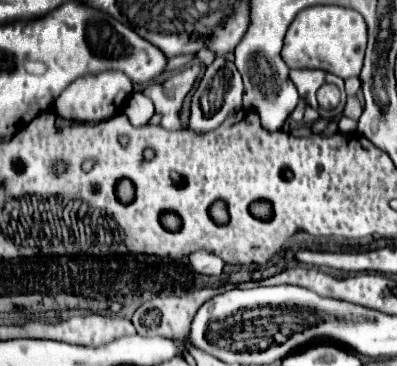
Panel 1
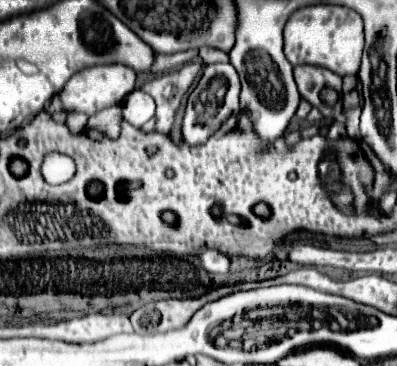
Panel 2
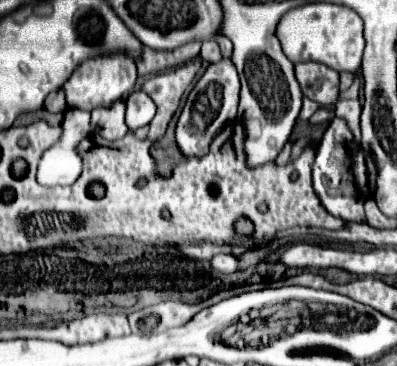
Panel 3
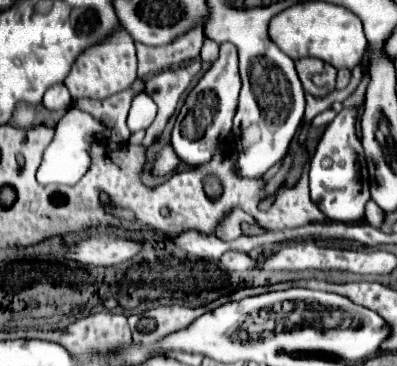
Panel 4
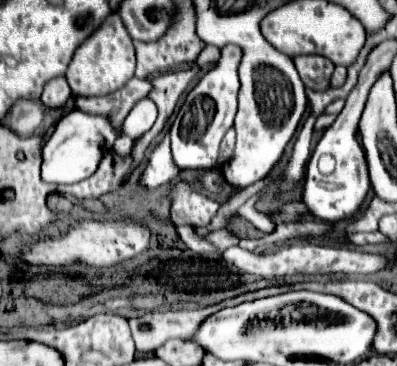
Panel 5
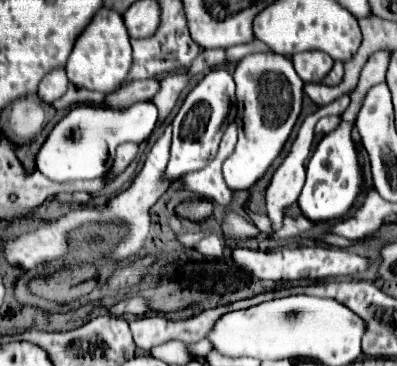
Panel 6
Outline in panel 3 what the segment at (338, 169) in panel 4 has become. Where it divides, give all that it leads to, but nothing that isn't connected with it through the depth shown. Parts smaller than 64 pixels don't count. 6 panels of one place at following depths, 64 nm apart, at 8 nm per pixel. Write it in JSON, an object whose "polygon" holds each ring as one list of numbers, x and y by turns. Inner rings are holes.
{"polygon":[[334,118,324,132,318,150,316,150,316,160,312,164,312,184,314,192,320,198,322,206,336,218,342,218,346,222,364,222,364,200,366,196,360,194,360,190,354,184,354,174,352,174,352,154,360,150,360,144,356,142,354,134,350,132,348,124,344,118]]}

